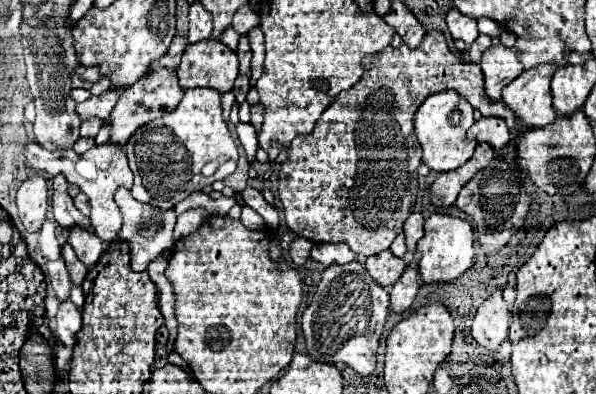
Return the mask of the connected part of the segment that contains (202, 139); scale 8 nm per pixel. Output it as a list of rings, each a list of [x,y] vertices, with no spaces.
[[[209,87],[187,89],[185,97],[177,105],[177,109],[173,109],[171,113],[167,113],[159,119],[149,121],[147,125],[139,127],[131,135],[129,143],[125,145],[125,153],[129,159],[129,167],[135,175],[131,195],[137,201],[145,201],[145,203],[157,205],[161,209],[171,209],[173,205],[183,201],[189,193],[201,191],[205,185],[211,185],[217,179],[225,179],[237,167],[237,145],[223,119],[221,93],[217,89],[209,89]]]

